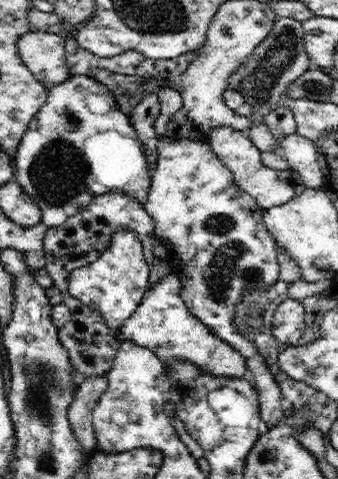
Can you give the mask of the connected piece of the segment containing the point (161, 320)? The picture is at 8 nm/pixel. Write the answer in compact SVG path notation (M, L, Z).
M170 273L162 277L150 288L142 304L121 327L120 335L123 340L134 341L134 343L150 349L158 356L166 371L177 361L187 361L194 367L198 367L202 373L212 376L228 378L248 376L246 360L236 351L235 347L211 334L202 321L188 311L181 298L180 279L175 274Z

